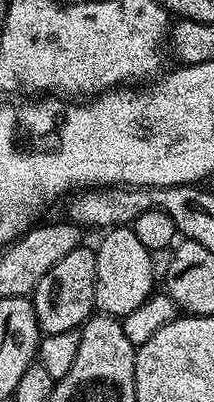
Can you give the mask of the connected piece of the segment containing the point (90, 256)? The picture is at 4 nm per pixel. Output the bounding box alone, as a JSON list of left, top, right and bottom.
[31,246,96,335]

